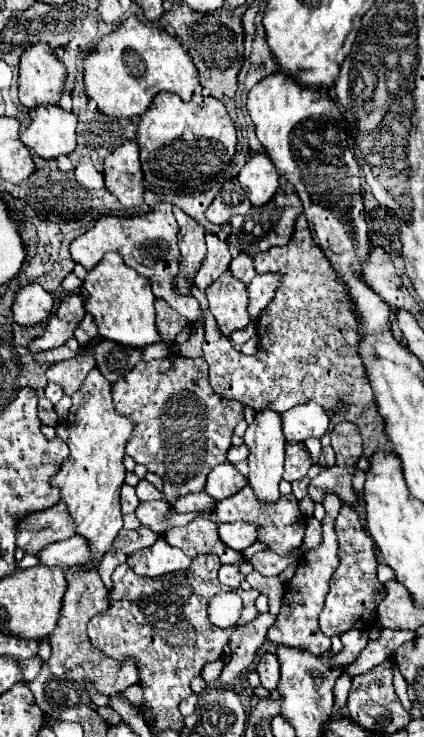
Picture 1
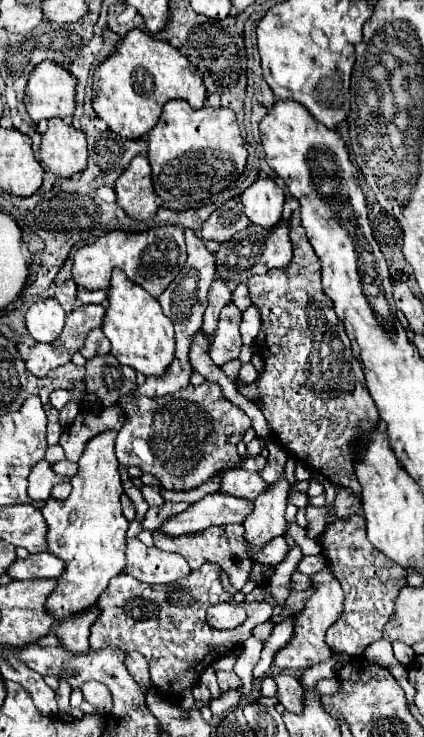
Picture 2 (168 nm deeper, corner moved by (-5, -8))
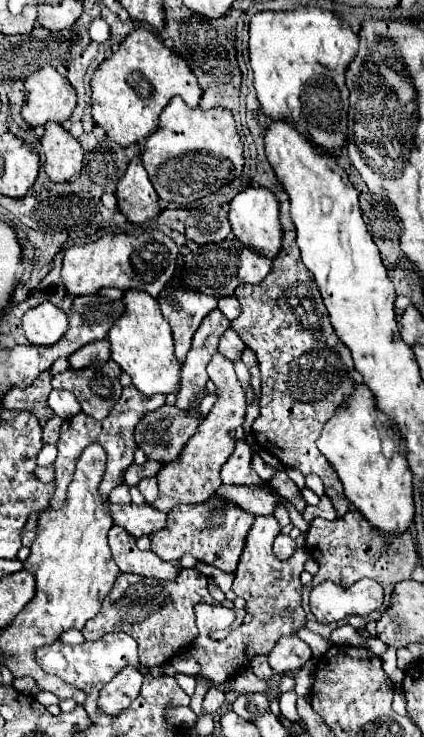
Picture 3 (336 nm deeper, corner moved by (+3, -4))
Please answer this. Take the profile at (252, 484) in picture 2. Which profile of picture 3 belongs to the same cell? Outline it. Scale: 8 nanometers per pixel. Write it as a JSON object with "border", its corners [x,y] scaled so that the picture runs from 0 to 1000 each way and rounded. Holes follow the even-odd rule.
{"border":[[[575,596],[557,598],[557,609],[542,617],[542,623],[524,631],[519,650],[524,655],[547,655],[547,658],[599,658],[599,661],[627,661],[627,653],[618,653],[599,636],[590,634],[594,612]]]}

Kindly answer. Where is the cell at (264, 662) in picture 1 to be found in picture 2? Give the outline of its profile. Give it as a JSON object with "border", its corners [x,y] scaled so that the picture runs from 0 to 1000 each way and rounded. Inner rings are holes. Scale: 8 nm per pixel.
{"border":[[[675,913],[646,916],[646,924],[656,927],[656,951],[675,959],[675,965],[703,970],[717,954],[717,932],[708,929],[708,924]]]}

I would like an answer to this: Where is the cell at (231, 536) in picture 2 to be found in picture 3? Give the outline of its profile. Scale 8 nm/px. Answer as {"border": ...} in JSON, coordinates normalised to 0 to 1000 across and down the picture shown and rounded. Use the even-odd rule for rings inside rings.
{"border":[[[505,674],[472,685],[415,685],[396,696],[392,715],[382,720],[354,723],[354,748],[363,748],[377,758],[406,764],[420,772],[425,758],[434,753],[453,753],[476,764],[495,764],[524,775],[552,777],[594,704],[599,699],[561,693],[561,688],[542,688],[542,682],[524,682],[524,677]]]}

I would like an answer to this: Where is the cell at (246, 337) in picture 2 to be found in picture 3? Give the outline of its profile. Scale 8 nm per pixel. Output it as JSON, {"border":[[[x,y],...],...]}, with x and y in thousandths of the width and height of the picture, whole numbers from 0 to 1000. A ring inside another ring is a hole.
{"border":[[[542,444],[542,446],[538,446],[538,449],[528,449],[528,455],[524,455],[519,468],[514,468],[514,476],[524,476],[524,482],[533,482],[538,487],[557,490],[557,487],[566,487],[566,482],[571,482],[575,471],[580,471],[580,468],[571,465],[566,455]]]}

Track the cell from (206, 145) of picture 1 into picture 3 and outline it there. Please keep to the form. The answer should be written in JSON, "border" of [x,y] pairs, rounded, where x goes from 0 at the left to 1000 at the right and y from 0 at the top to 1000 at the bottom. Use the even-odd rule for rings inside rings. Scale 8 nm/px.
{"border":[[[425,132],[401,134],[377,153],[373,175],[344,189],[335,221],[382,273],[453,278],[458,273],[491,267],[561,240],[575,227],[571,194],[547,153],[528,145],[453,148]]]}

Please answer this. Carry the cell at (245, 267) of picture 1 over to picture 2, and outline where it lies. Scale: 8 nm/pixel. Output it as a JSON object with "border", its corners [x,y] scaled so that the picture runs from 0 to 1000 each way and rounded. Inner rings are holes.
{"border":[[[561,387],[557,395],[547,398],[547,411],[566,419],[566,422],[580,422],[580,417],[590,417],[590,400],[585,400],[585,389],[580,387]]]}

